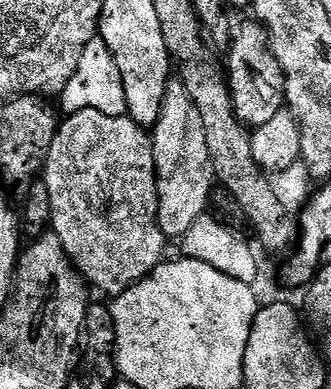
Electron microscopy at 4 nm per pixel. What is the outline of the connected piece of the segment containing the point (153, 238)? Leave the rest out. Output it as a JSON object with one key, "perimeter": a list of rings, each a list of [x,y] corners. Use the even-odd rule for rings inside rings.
{"perimeter":[[[93,109],[67,114],[59,122],[54,143],[50,143],[42,180],[50,193],[51,232],[62,243],[72,266],[95,292],[97,289],[109,295],[124,293],[165,260],[166,238],[162,227],[158,227],[158,183],[152,138],[147,128],[129,116],[102,115],[102,111]]]}

